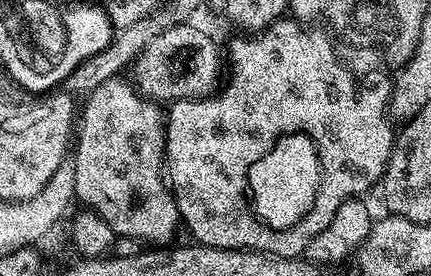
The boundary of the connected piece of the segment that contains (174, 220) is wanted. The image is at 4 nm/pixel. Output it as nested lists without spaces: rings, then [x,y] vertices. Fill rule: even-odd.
[[[114,78],[103,82],[96,89],[88,93],[87,99],[89,101],[85,104],[85,109],[80,109],[79,112],[79,130],[81,126],[81,133],[76,133],[75,136],[75,151],[72,153],[75,160],[75,192],[76,199],[82,200],[82,205],[85,205],[88,209],[92,209],[97,212],[98,215],[103,217],[107,226],[111,228],[114,234],[129,235],[131,238],[137,238],[142,245],[145,246],[165,246],[170,243],[169,240],[176,234],[177,228],[182,227],[181,215],[177,209],[177,199],[172,194],[172,191],[167,183],[167,173],[165,170],[165,121],[166,117],[163,115],[154,101],[146,98],[132,83],[129,84],[124,78]]]

